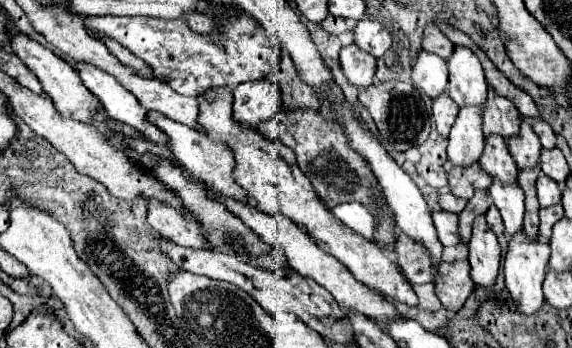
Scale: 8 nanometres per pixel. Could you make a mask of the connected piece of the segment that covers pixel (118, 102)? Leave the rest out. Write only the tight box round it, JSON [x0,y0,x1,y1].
[74,62,166,142]

